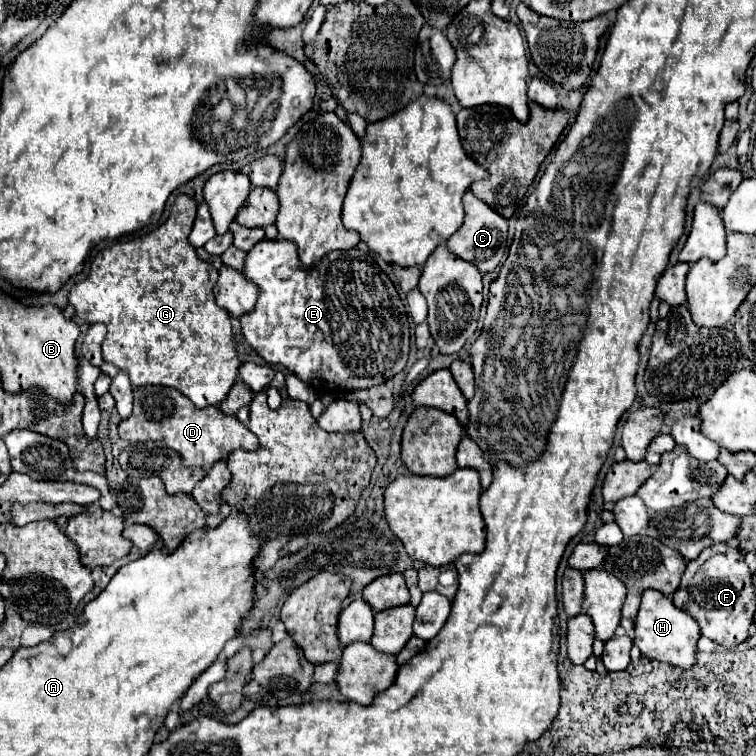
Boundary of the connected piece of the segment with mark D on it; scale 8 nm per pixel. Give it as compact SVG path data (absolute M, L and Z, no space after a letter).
M166 386L134 388L134 410L126 420L120 420L118 434L128 442L162 440L182 454L184 466L202 466L204 470L208 470L218 460L226 460L236 448L258 448L258 438L248 428L244 428L236 416L222 414L218 406L200 410L184 394Z

